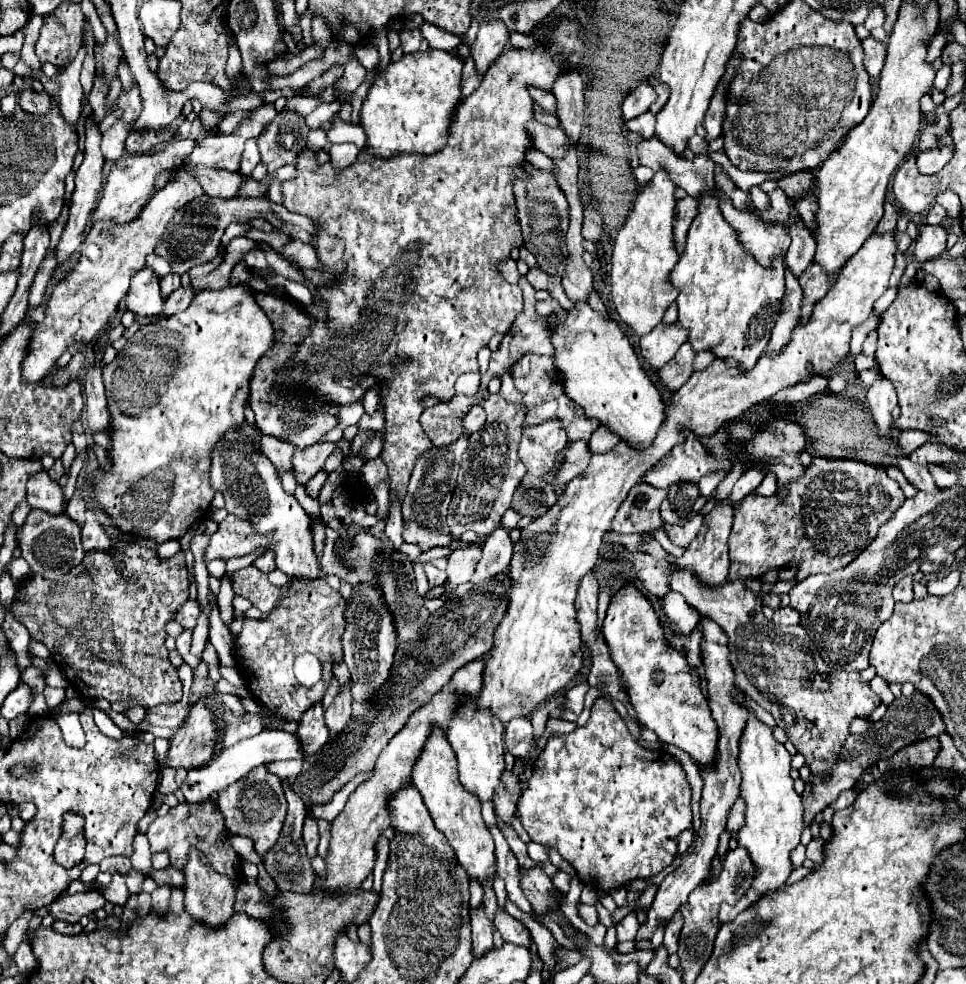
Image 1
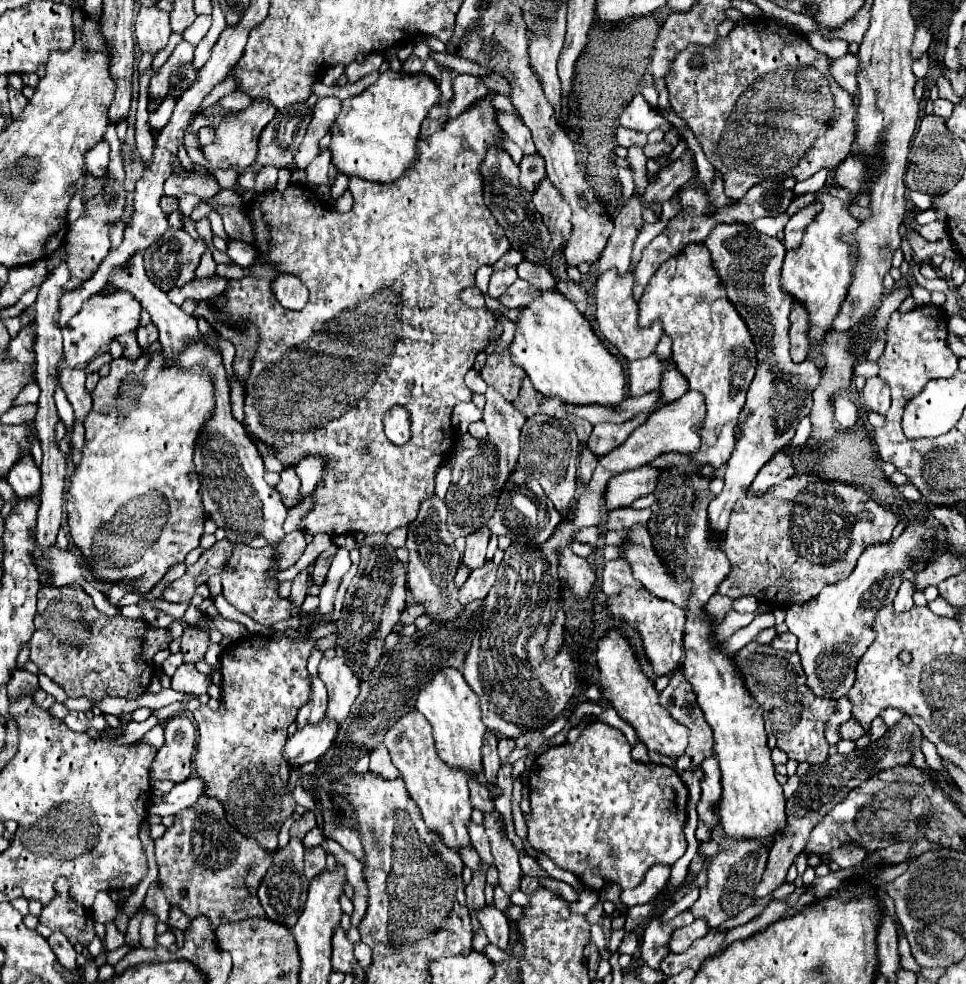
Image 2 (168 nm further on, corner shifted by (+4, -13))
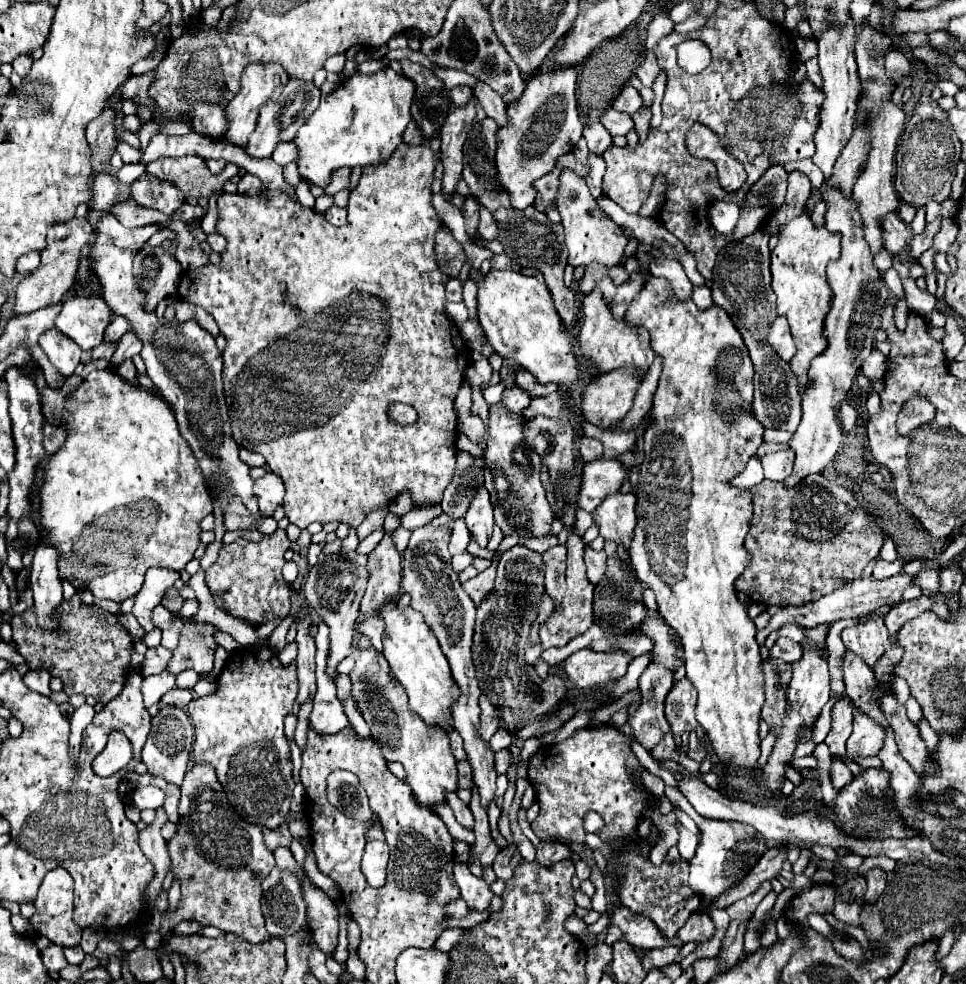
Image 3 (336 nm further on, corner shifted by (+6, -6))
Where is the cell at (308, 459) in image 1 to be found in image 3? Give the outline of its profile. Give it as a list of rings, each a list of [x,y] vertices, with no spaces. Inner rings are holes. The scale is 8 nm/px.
[[[267,473],[265,477],[257,479],[257,497],[259,497],[259,507],[263,515],[271,515],[275,507],[283,501],[285,497],[285,485],[283,479],[275,473]]]

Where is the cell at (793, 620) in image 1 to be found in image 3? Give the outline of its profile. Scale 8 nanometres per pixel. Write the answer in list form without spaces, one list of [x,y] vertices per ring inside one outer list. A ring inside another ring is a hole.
[[[779,637],[775,641],[775,645],[769,649],[769,655],[779,657],[785,663],[793,663],[793,661],[801,659],[801,645],[791,641],[791,639],[787,639],[787,637]]]

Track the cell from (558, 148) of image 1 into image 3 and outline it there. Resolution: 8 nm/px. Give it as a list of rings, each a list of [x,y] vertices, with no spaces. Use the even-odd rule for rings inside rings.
[[[477,83],[477,85],[473,87],[473,91],[477,93],[477,99],[479,99],[481,107],[485,109],[487,117],[495,119],[501,127],[509,123],[509,119],[507,119],[509,115],[507,115],[507,105],[505,105],[505,101],[503,101],[503,99],[489,87],[489,85]]]

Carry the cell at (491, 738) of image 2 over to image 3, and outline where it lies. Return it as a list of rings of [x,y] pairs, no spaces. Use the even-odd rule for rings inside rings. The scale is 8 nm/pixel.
[[[481,695],[479,703],[481,703],[481,737],[485,741],[489,741],[493,737],[493,733],[499,729],[499,715],[497,715],[497,709],[493,707],[493,703],[485,695]]]

